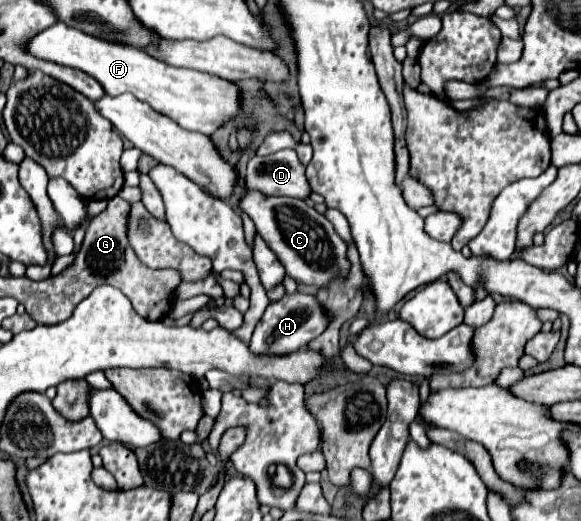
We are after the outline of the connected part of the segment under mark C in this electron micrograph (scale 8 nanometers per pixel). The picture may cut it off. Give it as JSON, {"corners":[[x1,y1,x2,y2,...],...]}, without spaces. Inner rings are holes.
{"corners":[[245,190,239,206,243,212,249,214,249,218,255,222,257,234,267,242,267,246,271,246,271,250,285,266,287,274,297,282,319,288,325,286,331,278,347,274,347,244,339,238,339,234,335,234,333,224,305,200,263,196]]}

